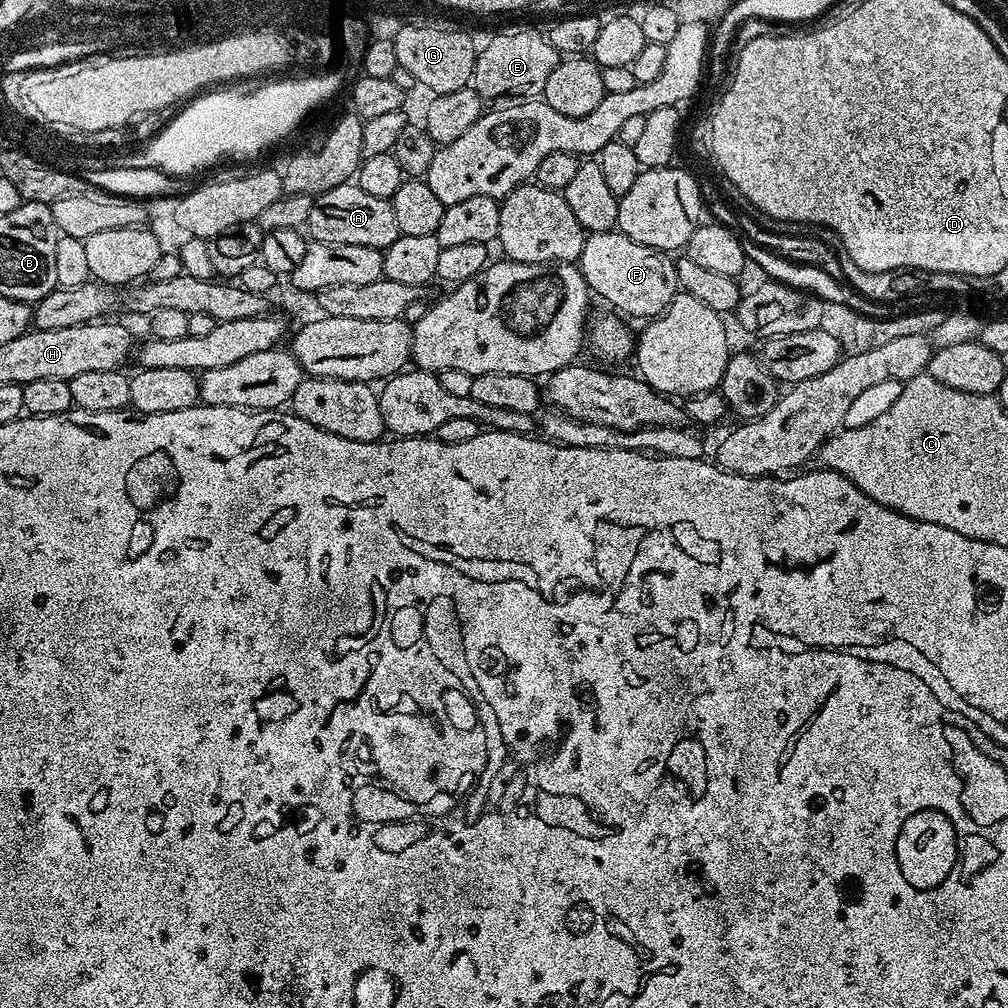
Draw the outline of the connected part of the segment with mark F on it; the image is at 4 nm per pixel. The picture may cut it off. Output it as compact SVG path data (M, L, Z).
M618 230L591 233L582 246L578 267L586 278L589 293L597 292L612 307L609 309L628 318L661 315L681 291L676 260L669 253L642 246Z

